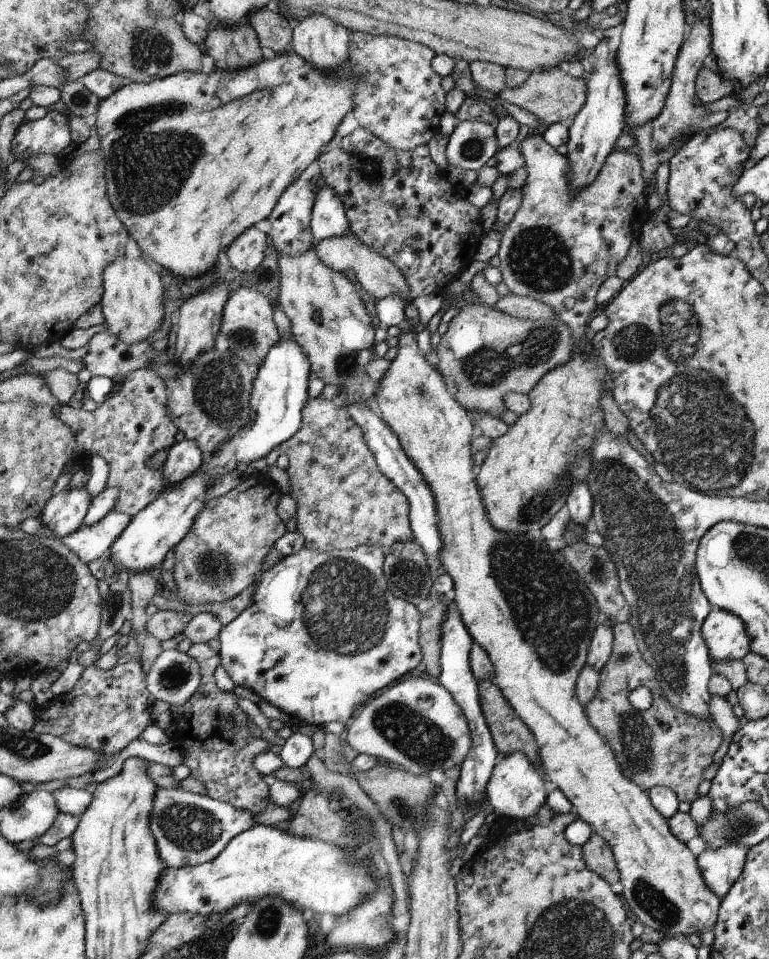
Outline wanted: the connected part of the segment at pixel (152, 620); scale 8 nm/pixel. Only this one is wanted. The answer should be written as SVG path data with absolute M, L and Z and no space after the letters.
M162 609L148 616L146 619L146 632L159 641L168 640L182 634L186 630L186 624L192 620L193 615L186 612L176 612L176 610Z

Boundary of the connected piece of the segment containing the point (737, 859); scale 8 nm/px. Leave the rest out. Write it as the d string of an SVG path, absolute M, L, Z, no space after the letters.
M722 846L718 850L706 847L704 852L697 856L698 866L704 876L706 886L724 898L732 888L732 884L740 878L748 856L746 846Z

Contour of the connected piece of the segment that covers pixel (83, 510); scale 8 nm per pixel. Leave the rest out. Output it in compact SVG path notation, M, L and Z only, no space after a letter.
M85 487L62 490L53 494L40 517L54 537L66 538L76 533L84 524L91 504L90 494Z

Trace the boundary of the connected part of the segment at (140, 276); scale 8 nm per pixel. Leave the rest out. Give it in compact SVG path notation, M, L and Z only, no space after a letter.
M126 255L114 261L105 270L104 296L101 302L101 311L108 324L107 331L124 342L124 344L138 344L140 340L147 340L164 316L162 306L162 282L159 272L152 272L144 257L139 259L127 258Z

